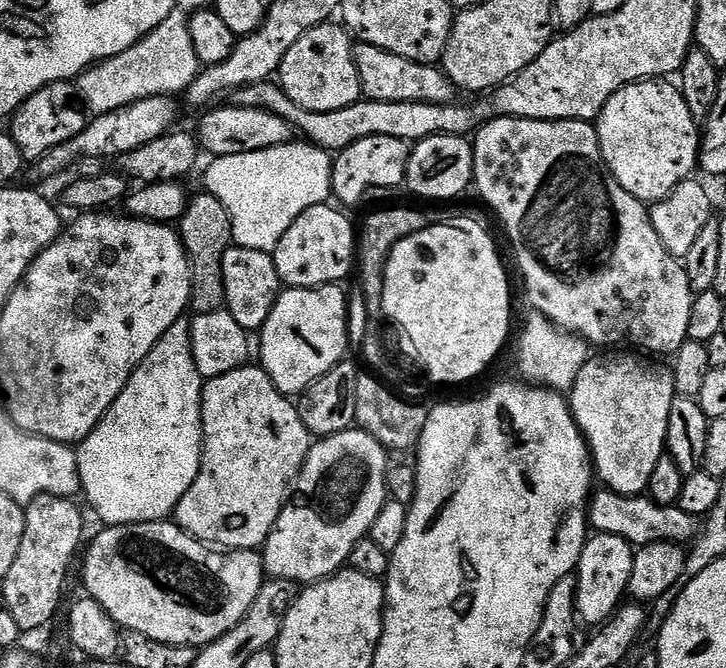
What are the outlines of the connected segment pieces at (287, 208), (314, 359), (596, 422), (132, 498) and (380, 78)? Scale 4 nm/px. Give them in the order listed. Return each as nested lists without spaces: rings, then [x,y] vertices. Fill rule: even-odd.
[[[307,142],[283,144],[261,152],[218,156],[211,161],[204,180],[207,191],[218,197],[230,214],[232,239],[241,248],[273,253],[286,230],[306,210],[332,196],[332,161],[329,153]],[[279,172],[305,172],[308,189],[280,200]]]
[[[323,284],[321,288],[289,288],[285,287],[281,291],[280,297],[274,302],[274,306],[270,310],[270,318],[266,318],[263,328],[258,333],[260,339],[260,360],[259,367],[263,368],[265,374],[274,382],[274,386],[278,392],[283,392],[285,396],[292,398],[297,394],[306,391],[312,383],[318,378],[322,378],[322,374],[326,374],[335,364],[341,363],[345,359],[344,351],[348,348],[348,300],[344,297],[343,287],[340,284]]]
[[[596,354],[593,358],[585,359],[582,370],[575,373],[574,380],[576,385],[572,388],[572,396],[570,395],[570,411],[572,417],[576,419],[576,424],[584,433],[585,441],[590,449],[590,459],[594,465],[594,472],[597,477],[604,476],[608,472],[608,477],[605,478],[603,487],[605,489],[617,492],[623,496],[638,496],[648,491],[648,483],[650,482],[650,474],[654,474],[654,466],[658,466],[660,459],[666,455],[666,445],[668,443],[668,419],[670,418],[670,406],[672,401],[677,399],[676,383],[672,381],[671,371],[660,368],[655,368],[652,364],[647,364],[644,359],[636,354]]]
[[[182,318],[150,350],[148,357],[132,372],[128,384],[108,408],[98,426],[75,449],[83,495],[105,525],[141,524],[168,520],[178,502],[190,490],[200,473],[200,454],[204,446],[204,428],[200,424],[202,377],[191,350],[191,328]]]
[[[357,43],[352,49],[352,57],[358,70],[361,93],[369,100],[378,102],[426,102],[427,104],[453,103],[453,85],[439,67],[419,64],[390,54],[378,46]]]

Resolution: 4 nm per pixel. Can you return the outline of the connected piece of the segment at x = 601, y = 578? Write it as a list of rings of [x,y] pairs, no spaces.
[[[609,532],[589,535],[584,541],[576,577],[576,615],[591,626],[599,626],[612,619],[625,599],[630,574],[634,566],[633,545]]]

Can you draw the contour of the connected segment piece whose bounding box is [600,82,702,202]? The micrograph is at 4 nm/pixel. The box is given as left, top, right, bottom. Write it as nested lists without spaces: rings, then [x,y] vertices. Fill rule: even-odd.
[[[661,82],[657,88],[644,88],[640,84],[640,92],[664,100],[656,112],[648,112],[644,128],[616,128],[616,132],[624,132],[620,140],[636,140],[636,144],[600,144],[600,148],[608,148],[608,156],[602,163],[611,179],[619,184],[628,184],[628,193],[635,200],[657,202],[667,199],[698,168],[701,129],[696,129],[699,128],[698,122],[690,114],[690,106],[686,106],[679,87],[668,83],[672,82]],[[632,132],[636,132],[636,136],[632,136]]]

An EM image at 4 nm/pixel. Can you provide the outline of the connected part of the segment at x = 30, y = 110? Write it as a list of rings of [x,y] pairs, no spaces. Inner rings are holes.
[[[59,80],[48,84],[30,94],[26,102],[20,105],[10,117],[10,135],[18,150],[24,155],[25,161],[35,162],[43,158],[54,146],[62,146],[67,140],[73,140],[82,134],[86,123],[85,105],[82,103],[80,89],[75,83]]]

